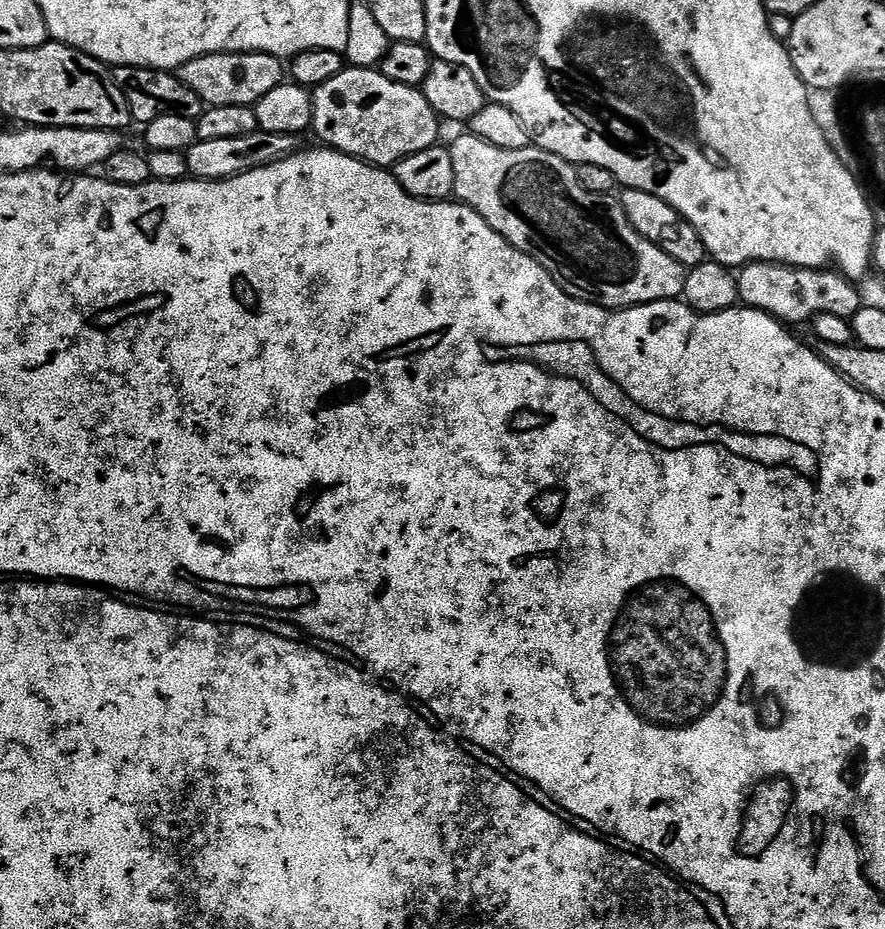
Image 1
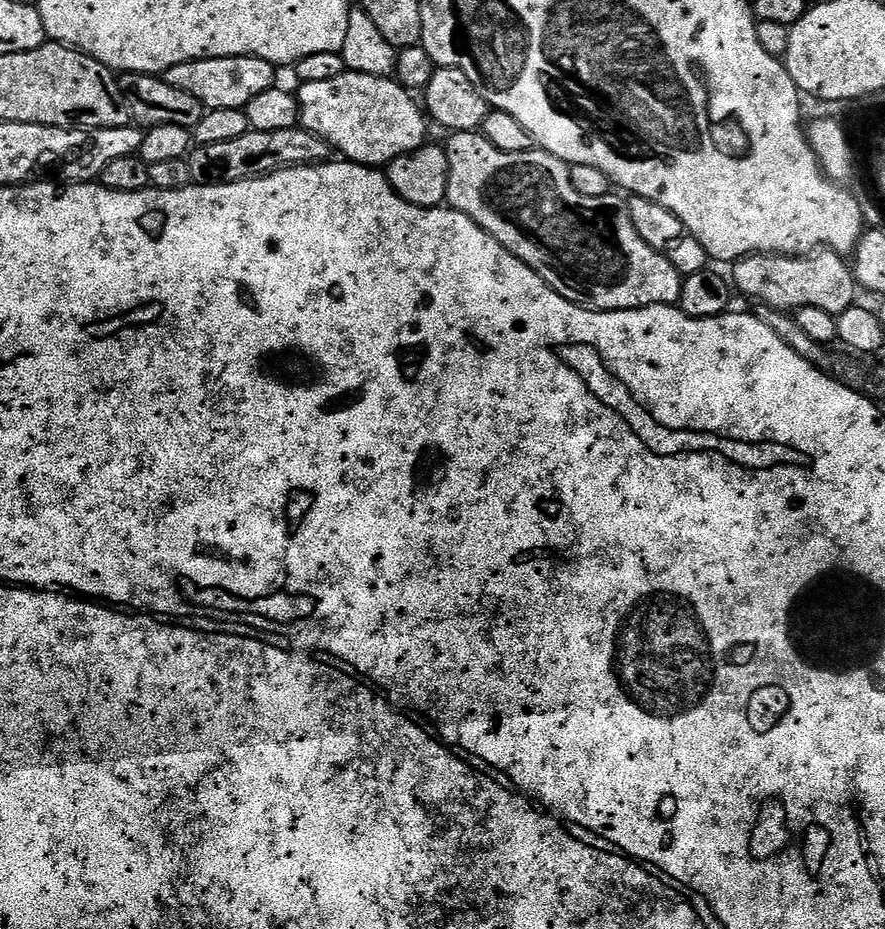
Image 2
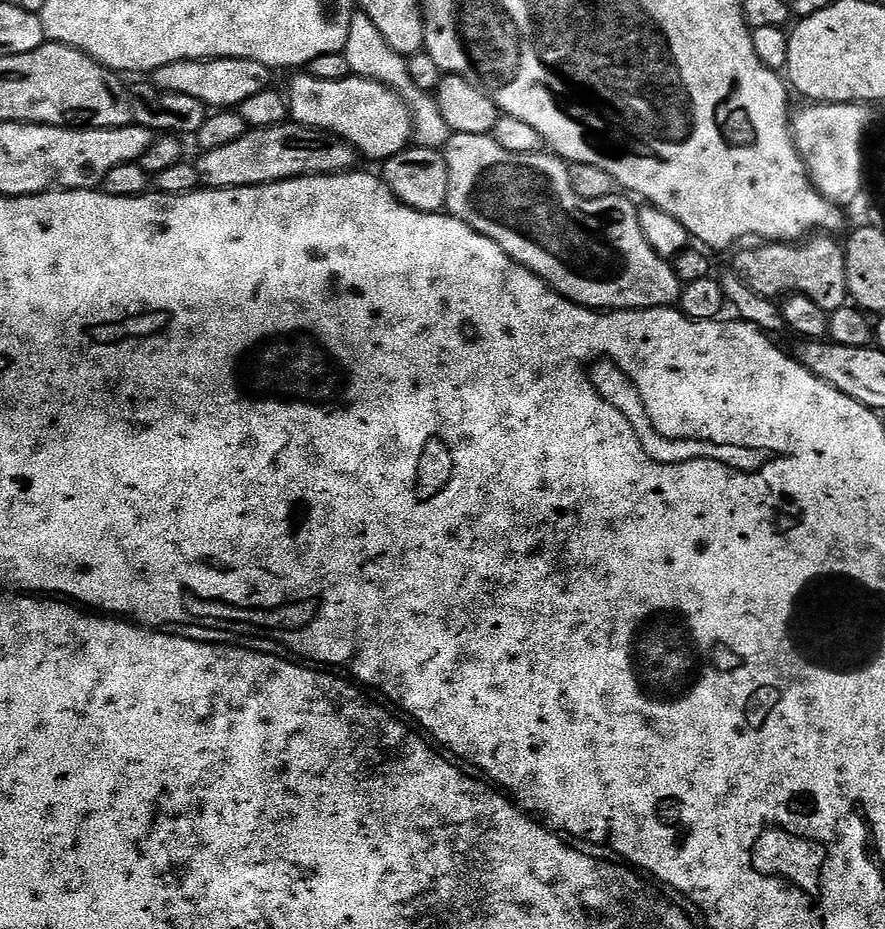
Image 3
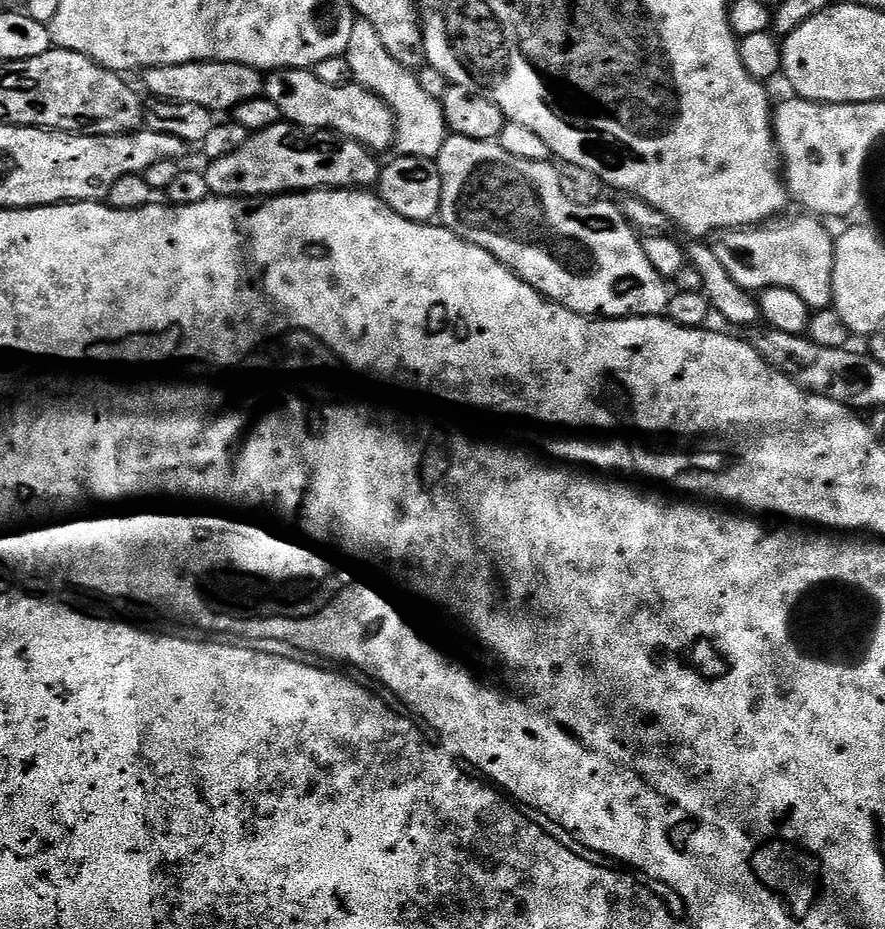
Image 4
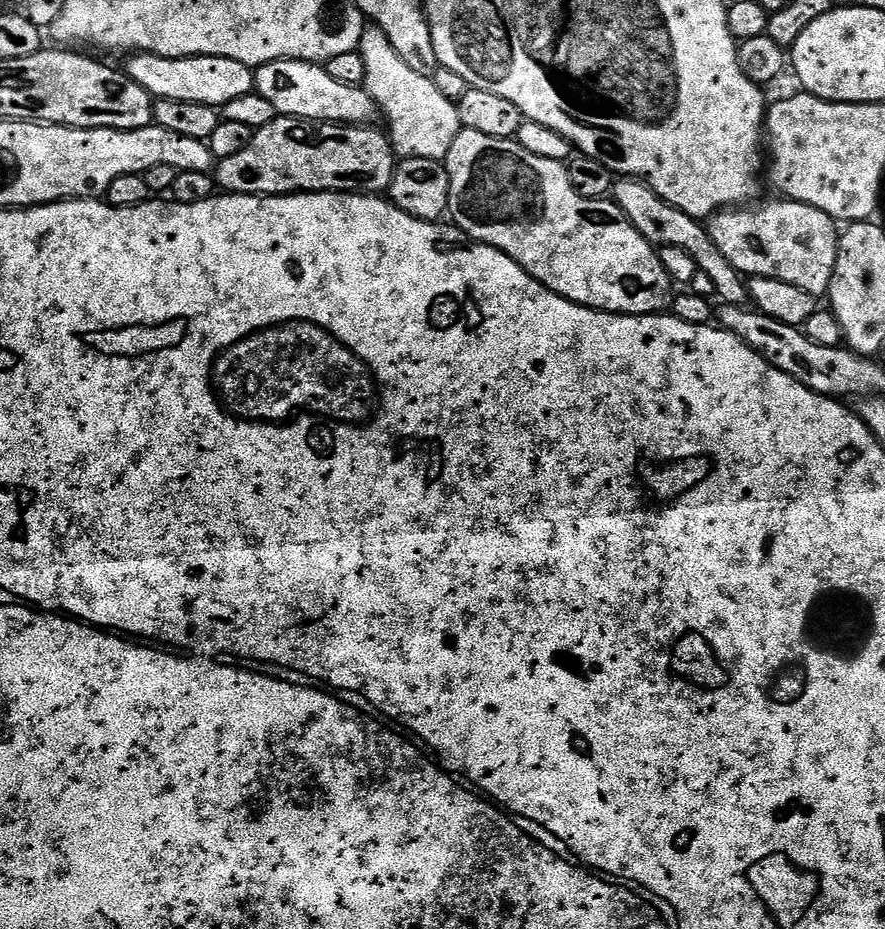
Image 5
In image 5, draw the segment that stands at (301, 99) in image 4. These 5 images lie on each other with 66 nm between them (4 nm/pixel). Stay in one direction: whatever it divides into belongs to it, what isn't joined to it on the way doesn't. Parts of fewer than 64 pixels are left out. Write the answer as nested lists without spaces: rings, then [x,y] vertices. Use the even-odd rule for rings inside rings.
[[[275,60],[255,69],[254,88],[281,116],[294,116],[298,120],[368,126],[378,116],[371,94],[363,87],[346,86],[330,78],[327,67],[310,60]]]

